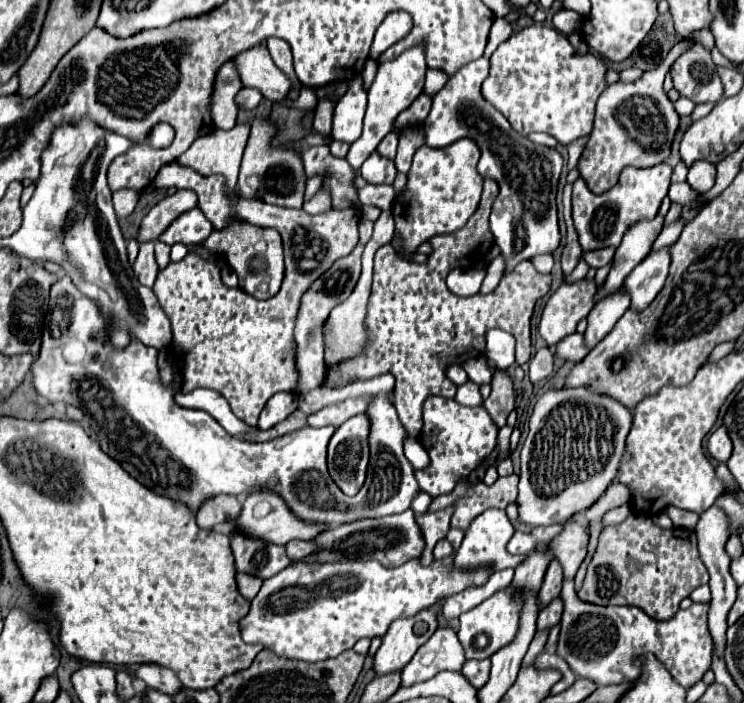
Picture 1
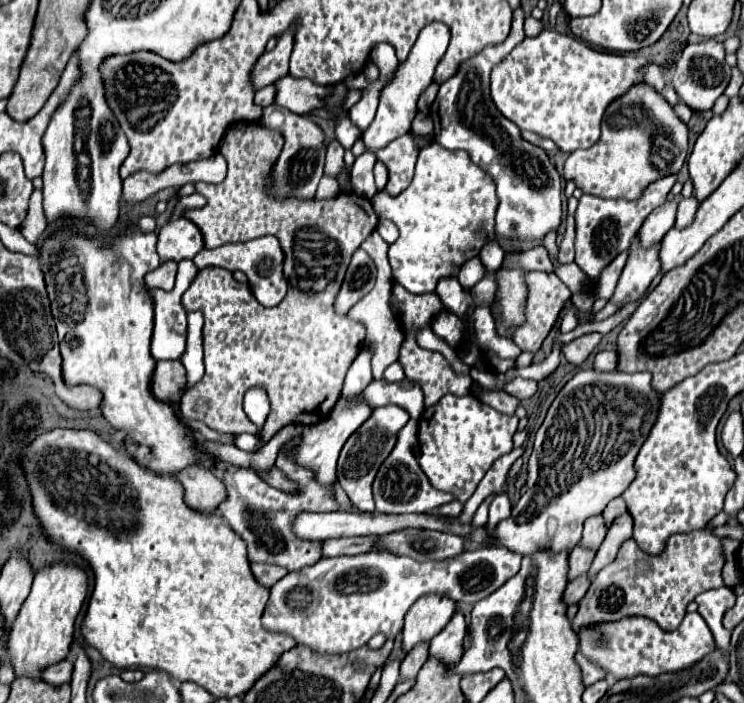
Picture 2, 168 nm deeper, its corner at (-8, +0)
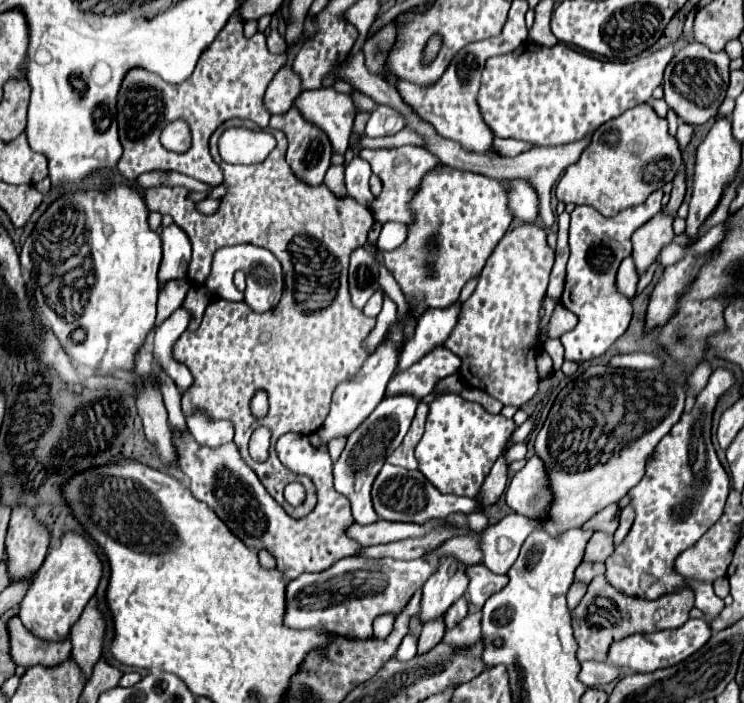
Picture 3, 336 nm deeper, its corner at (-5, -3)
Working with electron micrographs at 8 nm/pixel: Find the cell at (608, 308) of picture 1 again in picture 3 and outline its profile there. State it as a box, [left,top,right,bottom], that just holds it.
[631,214,675,276]

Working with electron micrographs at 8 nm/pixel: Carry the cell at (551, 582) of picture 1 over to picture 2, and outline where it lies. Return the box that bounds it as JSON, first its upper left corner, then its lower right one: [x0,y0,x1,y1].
[568,543,596,579]

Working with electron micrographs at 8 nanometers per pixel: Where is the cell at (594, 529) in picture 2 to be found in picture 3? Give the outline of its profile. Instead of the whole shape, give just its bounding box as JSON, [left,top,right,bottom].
[583,504,619,536]

